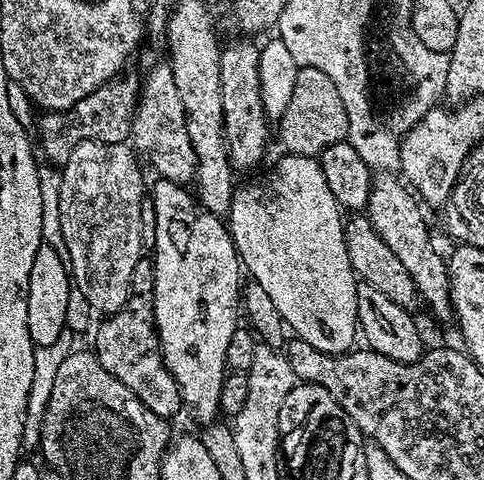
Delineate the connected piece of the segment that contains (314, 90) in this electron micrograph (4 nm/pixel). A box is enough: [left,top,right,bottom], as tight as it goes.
[277,67,348,157]

